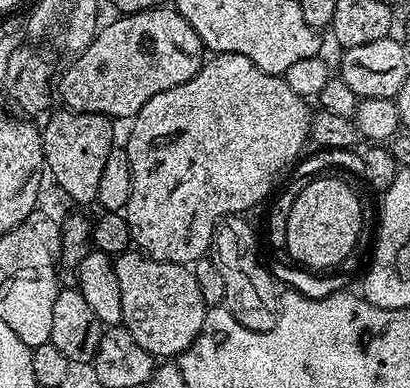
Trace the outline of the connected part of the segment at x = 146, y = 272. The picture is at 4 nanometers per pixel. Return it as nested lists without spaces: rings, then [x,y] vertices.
[[[141,252],[117,255],[114,267],[116,280],[120,280],[120,305],[124,307],[122,325],[132,340],[158,360],[175,358],[191,349],[208,309],[204,296],[200,296],[200,284],[196,284],[193,269],[181,262],[148,258]]]

